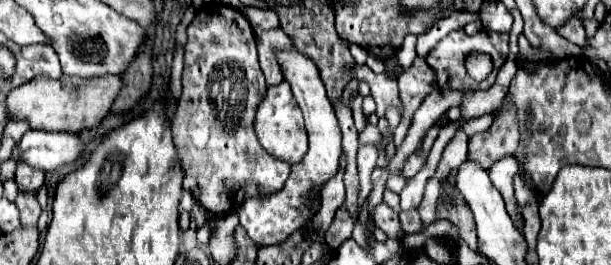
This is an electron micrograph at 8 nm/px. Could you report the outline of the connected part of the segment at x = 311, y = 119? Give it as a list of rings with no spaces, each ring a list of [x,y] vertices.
[[[295,49],[289,53],[279,53],[277,57],[283,67],[283,75],[285,75],[287,83],[291,85],[293,95],[305,115],[305,129],[309,133],[309,151],[303,157],[303,161],[299,161],[291,167],[291,175],[285,181],[285,187],[281,191],[273,193],[271,197],[263,199],[263,201],[245,201],[239,207],[239,223],[245,227],[245,231],[257,245],[277,245],[277,243],[285,241],[293,231],[307,225],[307,221],[317,211],[317,205],[313,211],[307,207],[307,197],[311,191],[315,191],[319,195],[319,191],[327,183],[327,179],[331,179],[337,173],[339,153],[341,153],[341,129],[339,129],[333,105],[327,97],[325,85],[319,77],[319,69],[315,67],[315,63],[309,57],[301,55]]]

